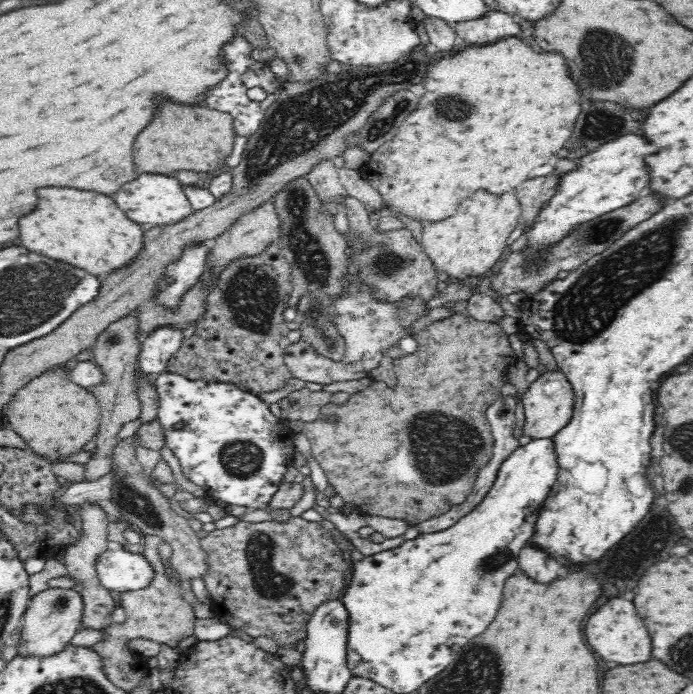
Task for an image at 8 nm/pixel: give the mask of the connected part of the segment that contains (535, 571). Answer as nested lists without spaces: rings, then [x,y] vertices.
[[[534,546],[521,548],[518,555],[518,564],[536,582],[550,582],[550,580],[554,580],[558,576],[568,574],[568,568],[564,568],[550,554],[546,554],[544,550],[538,550]]]

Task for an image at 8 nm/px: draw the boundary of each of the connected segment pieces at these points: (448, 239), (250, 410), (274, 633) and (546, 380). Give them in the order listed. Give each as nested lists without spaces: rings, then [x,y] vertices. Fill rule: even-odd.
[[[478,190],[478,194],[472,194],[458,206],[454,216],[424,226],[421,245],[437,270],[446,272],[450,280],[461,281],[470,276],[484,276],[492,271],[498,259],[504,258],[506,240],[520,220],[520,202],[512,192],[494,196],[482,194],[482,190]]]
[[[166,372],[153,377],[153,381],[159,394],[157,419],[164,426],[164,431],[166,431],[166,446],[178,458],[184,476],[190,482],[194,482],[194,484],[204,488],[208,492],[208,499],[218,498],[218,500],[224,500],[224,504],[236,504],[236,506],[248,506],[248,508],[264,508],[270,502],[270,498],[273,498],[274,494],[276,494],[278,484],[282,484],[283,474],[288,472],[288,466],[291,466],[294,460],[295,447],[292,443],[292,438],[295,433],[287,426],[286,420],[272,415],[272,412],[268,409],[268,404],[262,401],[262,398],[258,398],[257,394],[250,393],[250,390],[245,390],[242,386],[206,381],[206,379],[189,379],[181,374]],[[180,422],[182,422],[184,428],[181,431],[174,431],[173,426],[180,424]]]
[[[290,517],[286,521],[266,521],[266,522],[246,522],[240,521],[234,526],[223,529],[215,529],[209,532],[208,536],[200,539],[202,548],[207,552],[207,562],[209,562],[210,574],[204,578],[205,586],[211,594],[214,604],[220,606],[221,611],[215,613],[224,623],[228,623],[233,629],[243,630],[244,633],[251,637],[270,637],[280,646],[291,646],[296,640],[305,640],[307,634],[307,624],[311,614],[325,602],[340,599],[344,592],[344,580],[346,580],[346,572],[348,572],[348,564],[344,562],[342,552],[338,550],[334,536],[330,536],[328,529],[323,528],[318,521],[312,522],[299,517]]]
[[[562,370],[546,371],[530,383],[528,391],[521,398],[525,415],[522,436],[532,439],[552,439],[562,428],[566,428],[573,415],[574,391]]]

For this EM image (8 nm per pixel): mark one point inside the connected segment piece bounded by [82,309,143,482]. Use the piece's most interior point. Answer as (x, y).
(116, 352)

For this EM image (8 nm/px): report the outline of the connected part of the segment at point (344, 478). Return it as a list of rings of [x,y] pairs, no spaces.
[[[462,314],[451,317],[412,334],[418,348],[414,354],[394,360],[397,377],[394,388],[388,388],[383,381],[374,381],[366,389],[351,394],[342,404],[324,404],[321,413],[334,414],[336,423],[324,420],[304,422],[301,433],[310,442],[311,456],[323,470],[328,484],[334,486],[353,511],[405,520],[409,525],[440,516],[452,505],[465,501],[478,471],[491,459],[495,440],[484,410],[501,396],[500,386],[507,382],[506,371],[519,359],[508,342],[508,334],[498,323],[482,322]]]

